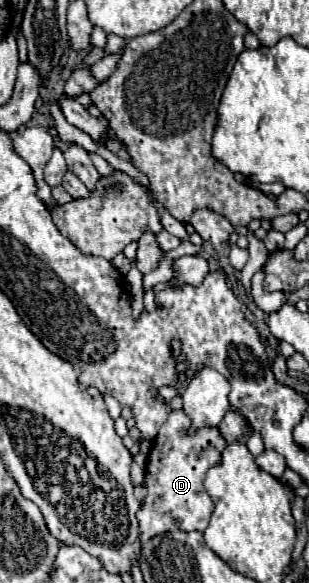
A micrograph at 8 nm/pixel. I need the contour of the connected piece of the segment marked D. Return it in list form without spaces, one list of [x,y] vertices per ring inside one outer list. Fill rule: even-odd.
[[[171,411],[163,427],[159,429],[153,449],[147,459],[145,483],[147,497],[139,509],[139,541],[147,541],[159,533],[167,531],[205,531],[209,525],[209,517],[213,513],[213,501],[203,489],[203,479],[209,467],[221,461],[221,451],[227,441],[221,437],[219,429],[207,427],[195,431],[195,435],[187,435],[191,421],[183,411]]]

